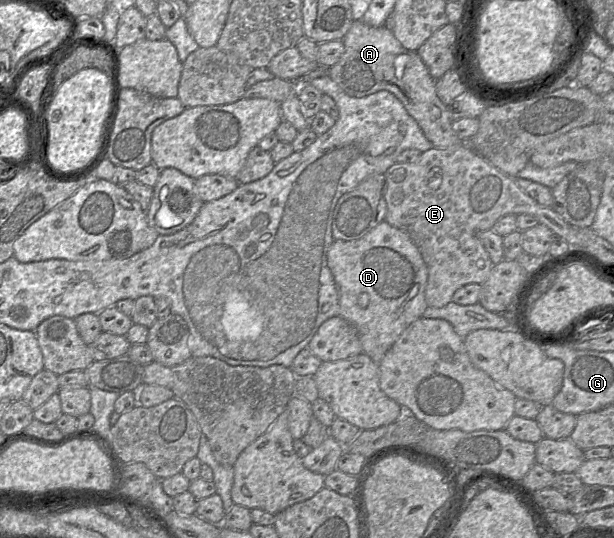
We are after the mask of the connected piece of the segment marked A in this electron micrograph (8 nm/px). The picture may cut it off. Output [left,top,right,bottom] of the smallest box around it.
[327,20,462,148]

